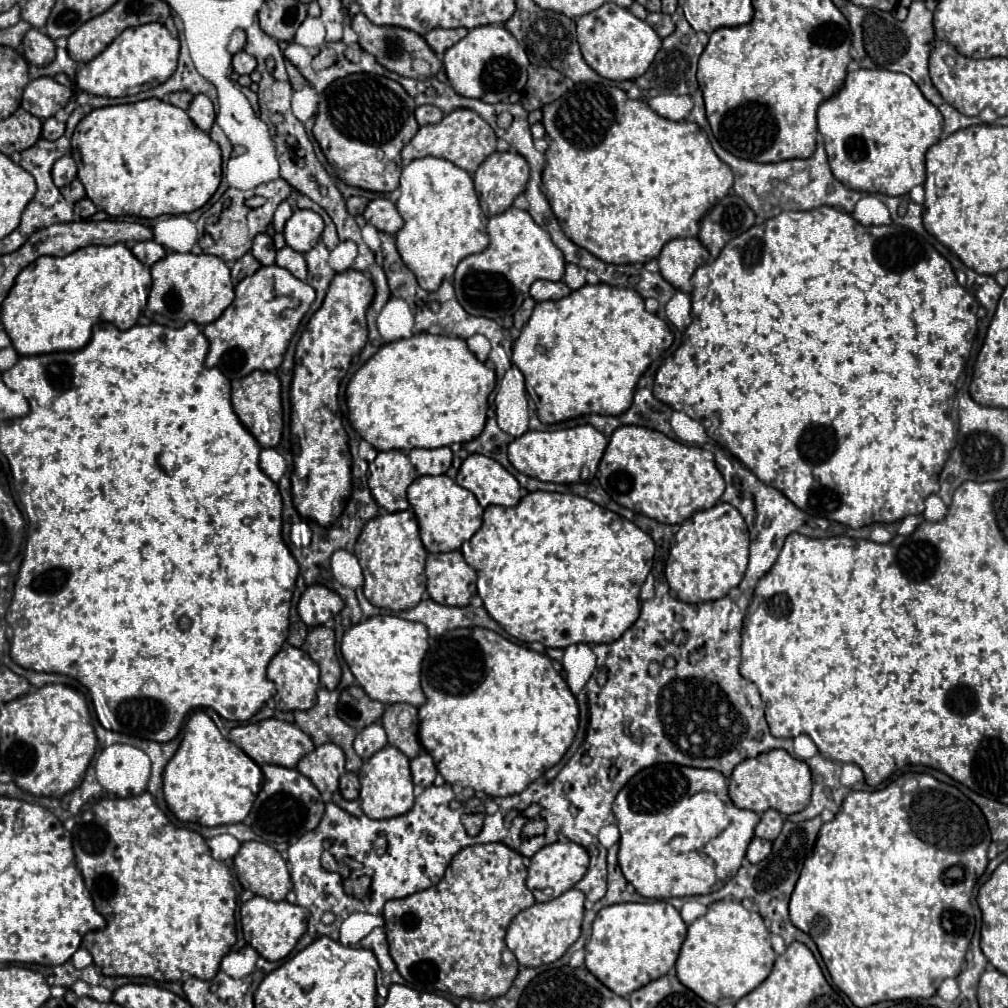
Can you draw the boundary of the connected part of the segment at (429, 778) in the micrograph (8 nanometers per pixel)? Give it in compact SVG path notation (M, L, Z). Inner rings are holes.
M421 751L415 759L411 759L411 775L413 775L413 783L423 789L433 785L435 777L437 777L437 769L427 751Z

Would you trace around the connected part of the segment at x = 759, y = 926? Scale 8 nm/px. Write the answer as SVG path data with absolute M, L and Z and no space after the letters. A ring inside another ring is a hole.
M717 901L709 905L703 917L695 919L689 925L675 969L677 969L677 979L685 987L695 991L695 995L699 995L703 1001L721 1007L723 1003L739 1001L743 995L751 993L757 985L761 985L771 973L773 963L775 963L775 951L771 949L769 931L763 923L763 917L757 911L747 911L739 901Z

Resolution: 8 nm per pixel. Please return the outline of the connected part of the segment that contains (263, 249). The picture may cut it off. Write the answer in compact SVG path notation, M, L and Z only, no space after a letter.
M259 233L255 239L253 239L253 247L251 247L251 253L253 257L261 263L261 265L273 265L275 263L275 245L273 245L273 239L267 235L267 233Z

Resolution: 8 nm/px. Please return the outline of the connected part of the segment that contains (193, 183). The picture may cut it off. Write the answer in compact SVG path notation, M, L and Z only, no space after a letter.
M143 99L127 105L111 105L93 109L75 127L73 159L79 167L79 179L87 197L111 217L143 217L155 219L159 215L183 215L201 209L217 191L221 183L221 149L219 145L195 123L191 117L161 99Z

